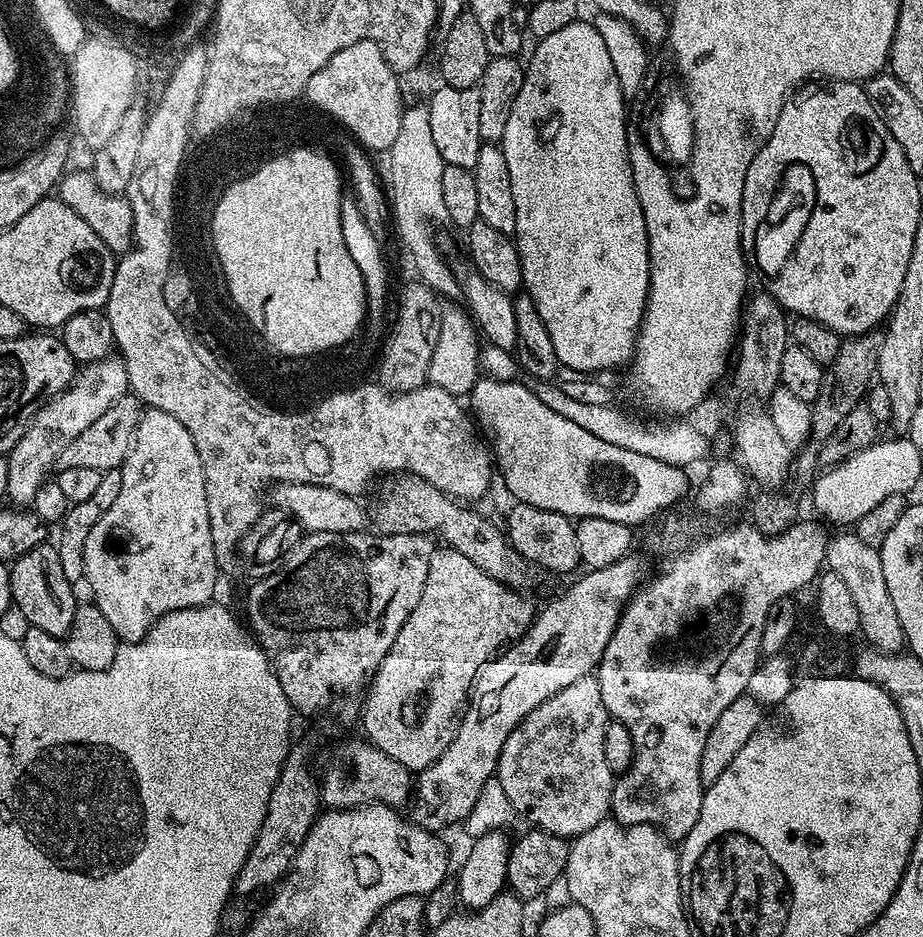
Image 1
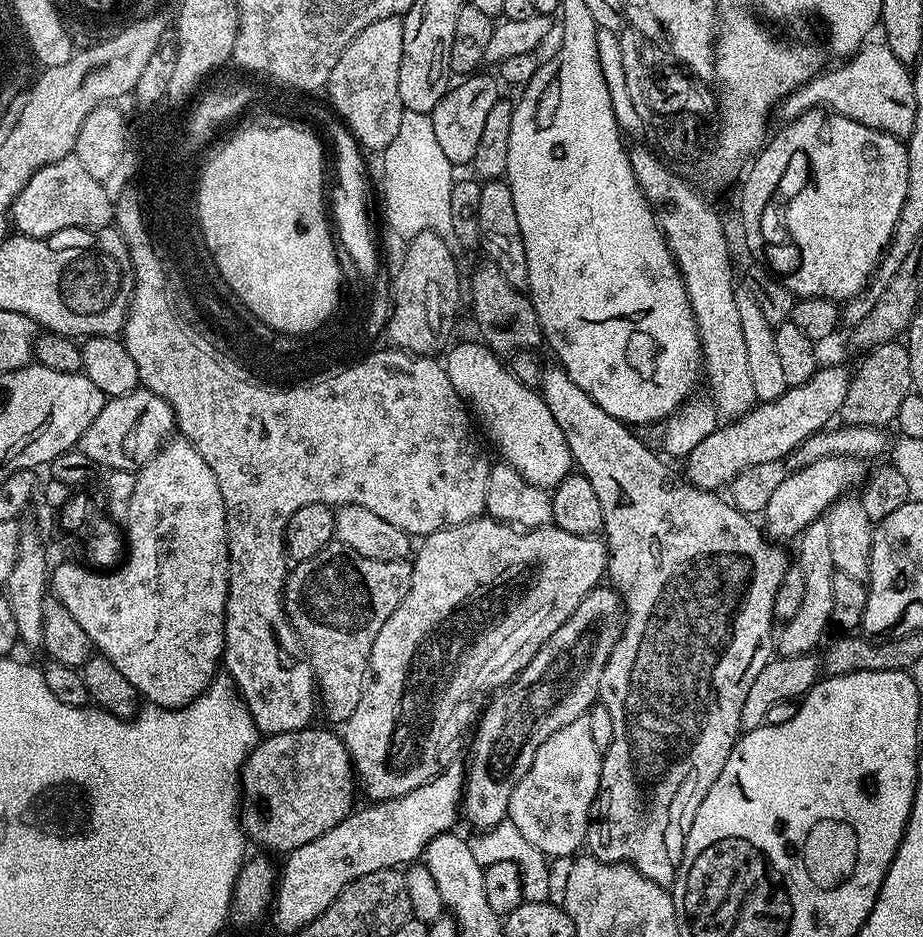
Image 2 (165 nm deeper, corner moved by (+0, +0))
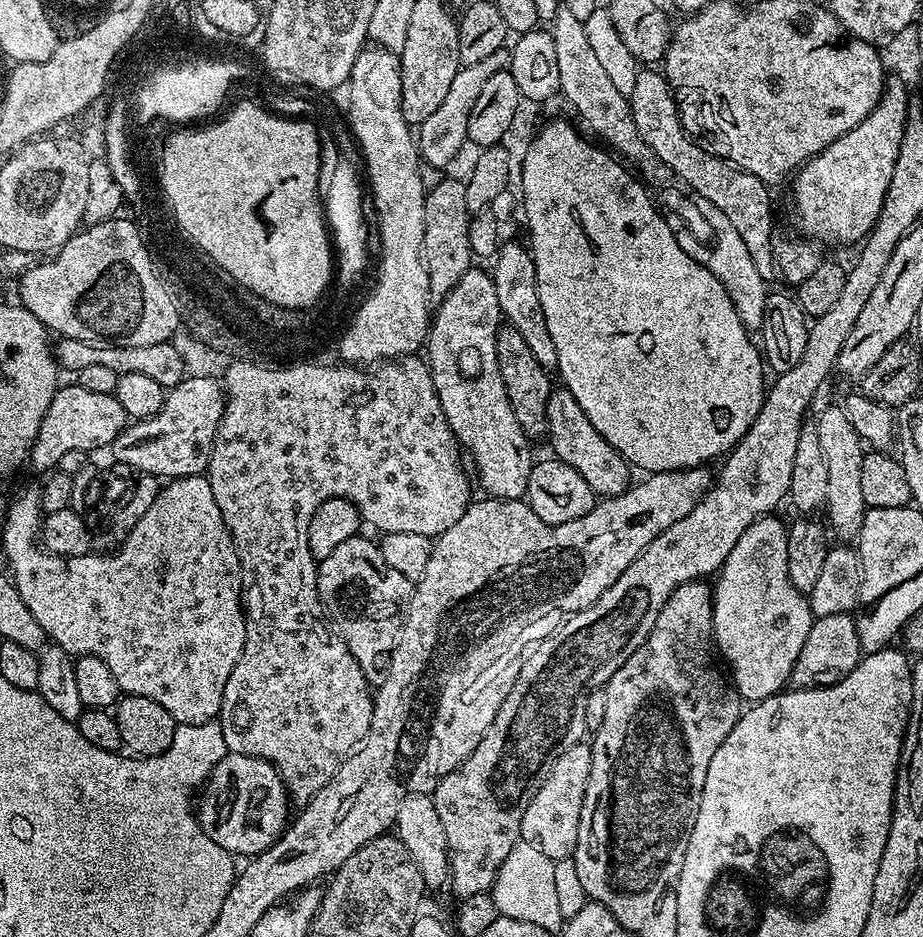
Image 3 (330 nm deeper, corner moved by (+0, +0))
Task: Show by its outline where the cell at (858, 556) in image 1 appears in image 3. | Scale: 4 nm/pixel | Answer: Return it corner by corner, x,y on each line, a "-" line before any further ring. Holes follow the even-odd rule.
836,406
836,408
826,409
821,414
820,421
815,421
814,427
818,434
818,442
822,445
822,454
826,454
827,527
833,537
836,535
840,539
837,541
855,541
862,530
866,511
866,505
862,498
862,458
866,451
865,445
854,430
854,426
848,415
845,414
843,407

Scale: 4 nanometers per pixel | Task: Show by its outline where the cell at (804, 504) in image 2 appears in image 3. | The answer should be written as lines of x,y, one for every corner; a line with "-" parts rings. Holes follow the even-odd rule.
763,516
738,538
718,573
720,581
714,584
712,593
712,638
719,655
724,655
732,671
731,683
744,702
765,700
785,691
814,619
807,595
788,580
788,530
778,517

